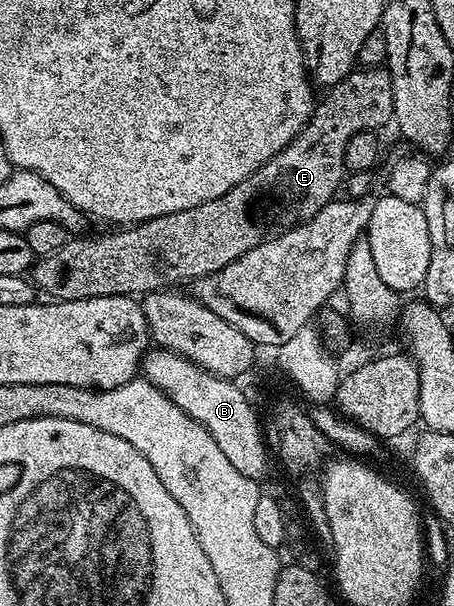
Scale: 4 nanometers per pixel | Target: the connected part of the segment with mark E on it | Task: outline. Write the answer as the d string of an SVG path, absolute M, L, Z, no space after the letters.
M367 66L364 68L355 68L343 80L339 80L339 84L328 87L324 91L325 99L318 101L313 108L313 115L309 117L309 123L295 136L295 140L291 140L291 144L287 144L283 148L283 152L279 152L275 156L271 156L271 160L267 160L267 164L263 164L251 176L247 176L247 180L243 180L239 184L235 184L227 192L223 192L223 196L219 196L215 200L207 200L207 204L199 204L195 208L187 208L183 212L175 212L167 216L159 216L152 218L146 222L138 222L130 225L128 228L117 228L114 234L101 234L98 238L77 238L81 236L70 237L68 242L63 244L63 248L59 248L59 252L51 252L51 256L34 261L31 267L31 281L38 291L46 290L49 293L50 299L59 302L70 302L71 300L83 300L84 298L98 298L99 296L111 296L112 294L127 294L130 296L144 296L152 294L155 290L164 290L166 288L176 287L176 282L186 282L192 284L197 278L209 276L211 273L225 268L227 264L237 260L239 257L247 253L249 249L255 248L267 237L267 231L263 227L257 226L257 214L261 214L265 210L265 214L269 218L274 218L281 228L289 228L294 224L307 222L309 218L315 216L317 212L328 202L338 197L339 191L343 186L343 179L346 177L347 171L345 168L345 153L347 152L347 140L351 140L351 136L355 136L364 130L380 131L380 126L390 125L393 116L393 93L391 92L391 76L388 69L379 66Z

